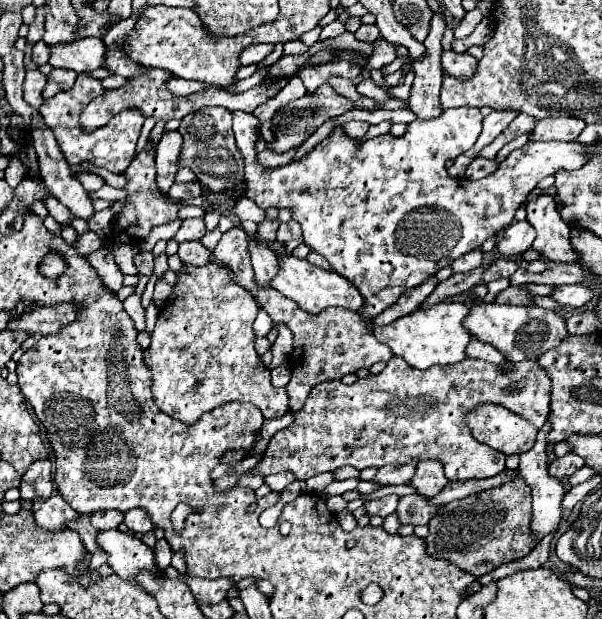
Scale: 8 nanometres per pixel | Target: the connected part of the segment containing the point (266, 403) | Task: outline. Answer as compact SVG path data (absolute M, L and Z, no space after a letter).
M210 262L206 266L188 266L188 272L178 274L174 294L160 310L156 328L152 332L152 344L144 350L144 362L152 372L152 396L162 412L182 420L184 424L196 422L202 414L228 402L252 402L264 412L264 418L278 418L290 412L290 400L286 390L278 390L270 382L270 370L262 364L254 350L252 324L258 314L258 302L246 288L234 282L232 270Z

